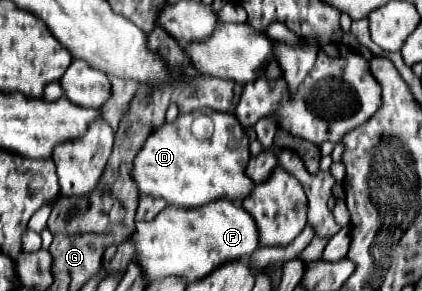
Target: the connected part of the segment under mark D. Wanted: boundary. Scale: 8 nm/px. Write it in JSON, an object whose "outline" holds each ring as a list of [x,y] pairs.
{"outline":[[[200,109],[178,115],[174,123],[164,123],[158,127],[144,143],[140,153],[134,159],[134,179],[138,183],[140,195],[152,195],[164,199],[168,205],[182,205],[186,209],[202,207],[210,201],[228,199],[234,203],[242,203],[252,191],[254,181],[246,175],[246,165],[250,161],[248,137],[242,125],[234,119],[232,113],[222,113],[214,109]]]}

